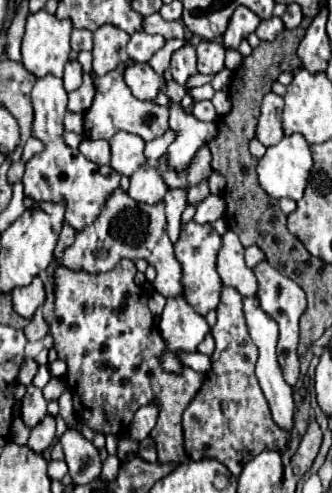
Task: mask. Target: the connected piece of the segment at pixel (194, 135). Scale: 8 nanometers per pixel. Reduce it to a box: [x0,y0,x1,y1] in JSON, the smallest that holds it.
[166,103,216,175]

